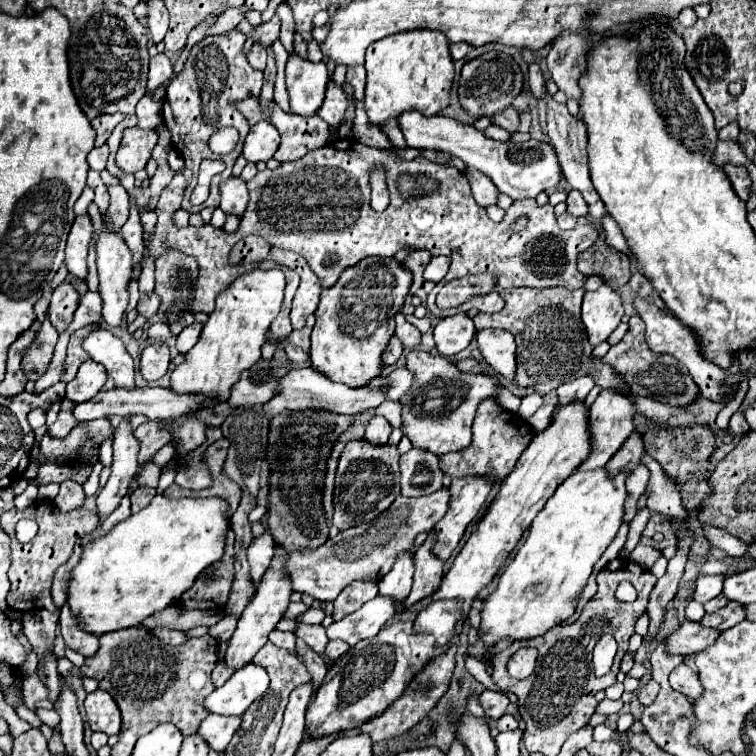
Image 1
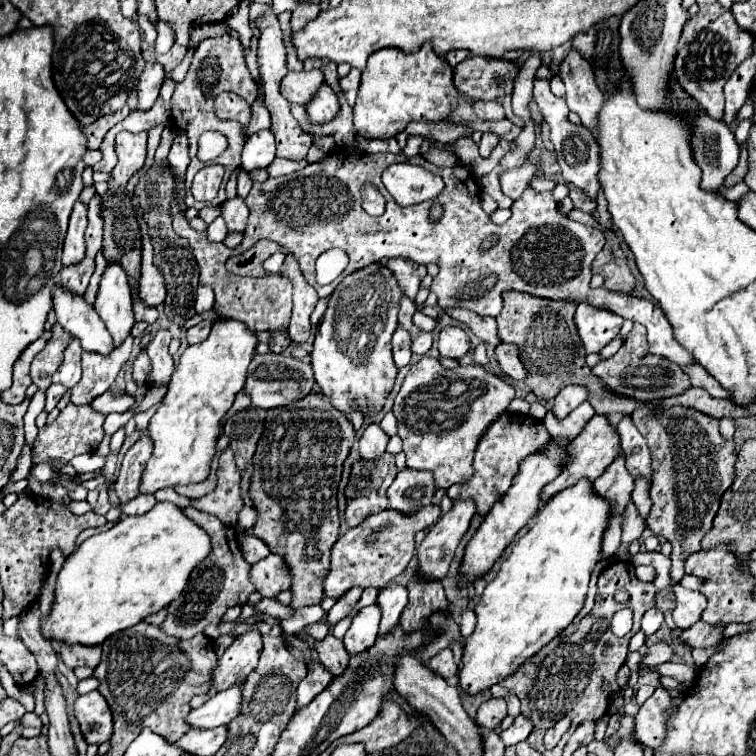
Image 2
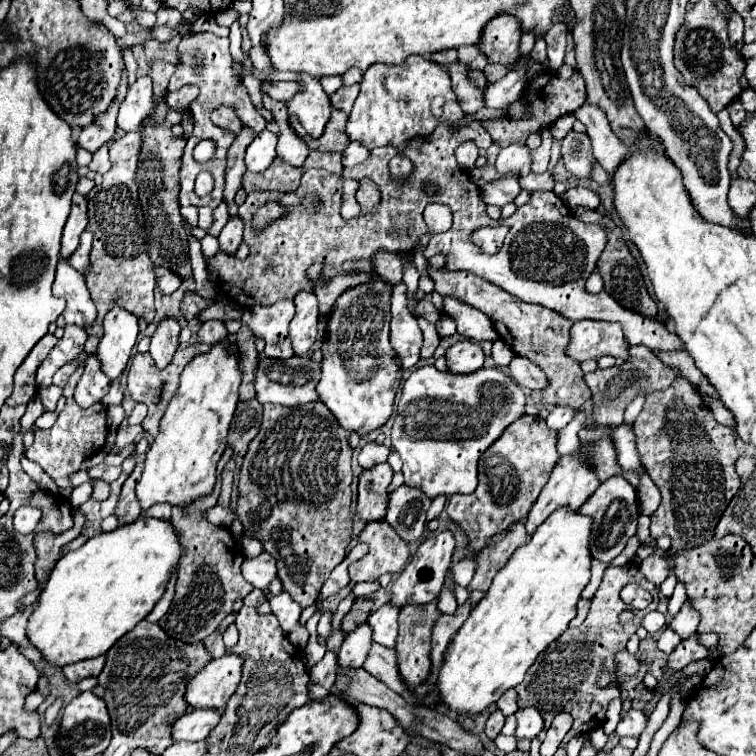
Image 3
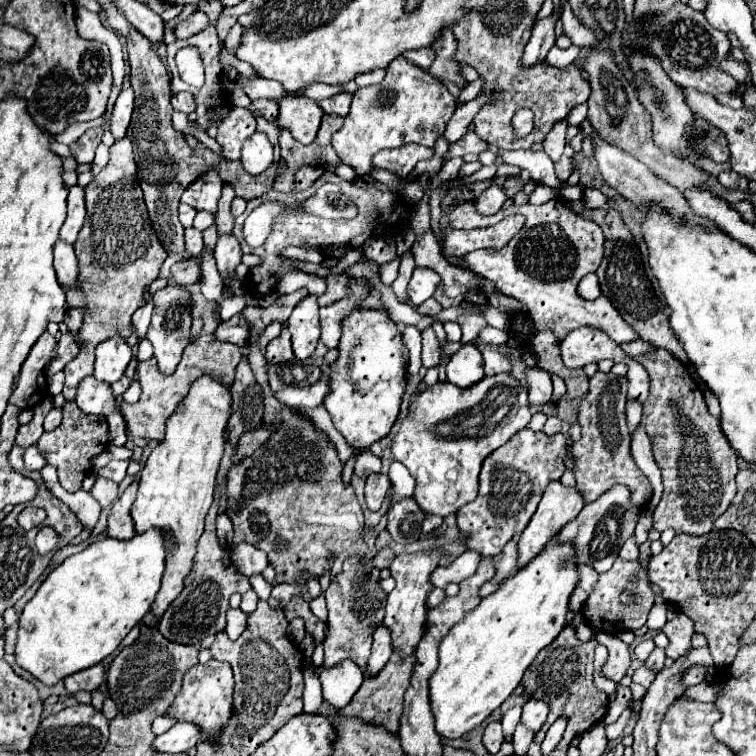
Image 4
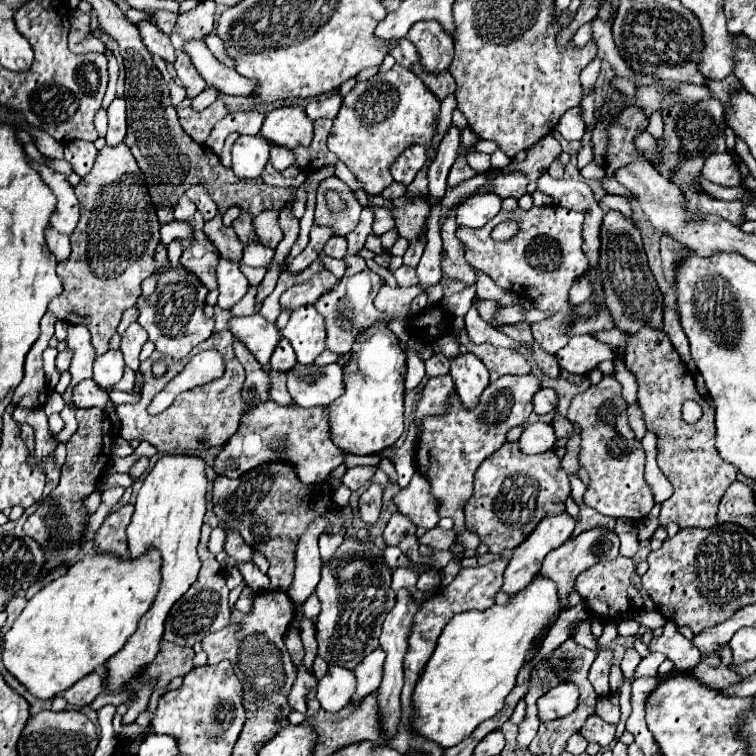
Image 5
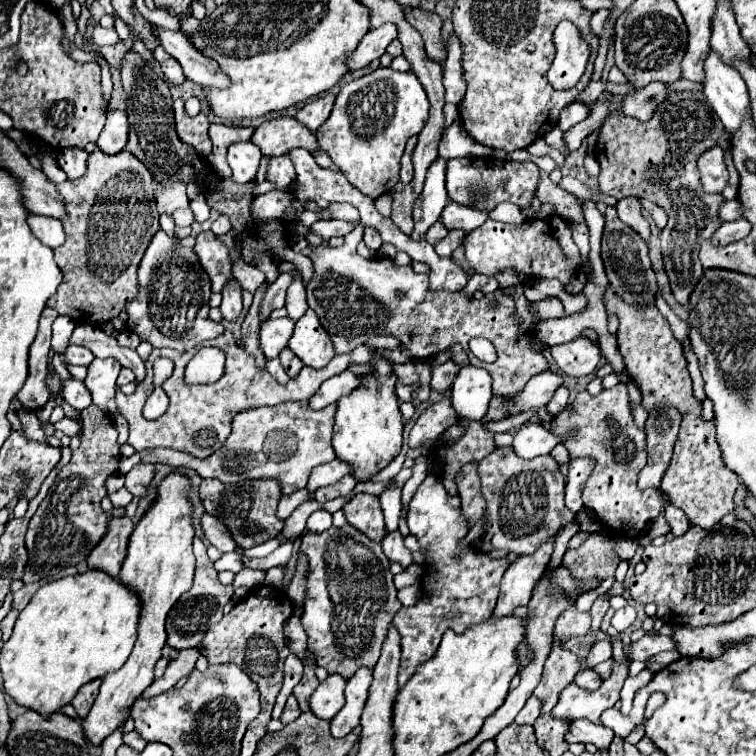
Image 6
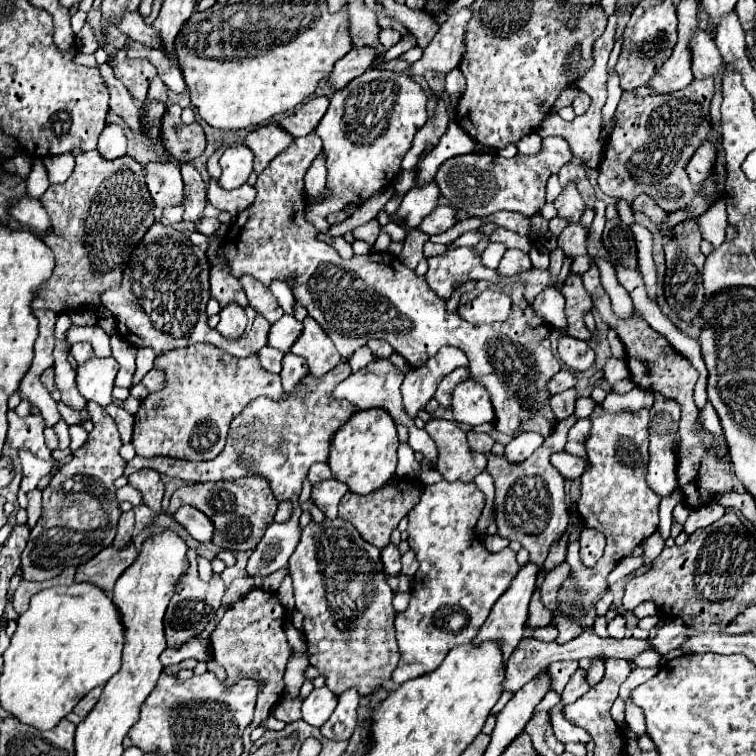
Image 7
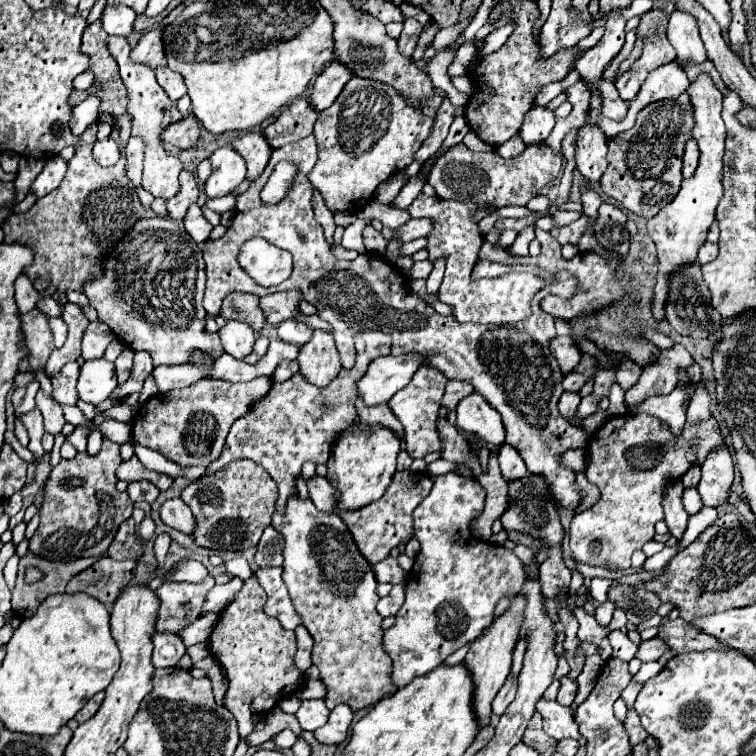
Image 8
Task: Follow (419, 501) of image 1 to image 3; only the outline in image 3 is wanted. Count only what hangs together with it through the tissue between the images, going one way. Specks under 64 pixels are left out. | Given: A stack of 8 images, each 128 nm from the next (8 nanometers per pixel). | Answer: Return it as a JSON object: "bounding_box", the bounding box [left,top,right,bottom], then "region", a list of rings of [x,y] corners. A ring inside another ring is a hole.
{"bounding_box":[242,520,410,590],"region":[[[382,520],[370,522],[362,530],[358,540],[362,544],[368,544],[370,552],[348,566],[352,582],[362,582],[362,580],[374,582],[386,572],[398,574],[408,562],[410,556],[408,544],[400,536],[396,536],[396,530],[392,530],[388,522]],[[262,552],[254,558],[244,558],[242,574],[254,588],[264,590],[276,578],[276,562],[268,552]]]}

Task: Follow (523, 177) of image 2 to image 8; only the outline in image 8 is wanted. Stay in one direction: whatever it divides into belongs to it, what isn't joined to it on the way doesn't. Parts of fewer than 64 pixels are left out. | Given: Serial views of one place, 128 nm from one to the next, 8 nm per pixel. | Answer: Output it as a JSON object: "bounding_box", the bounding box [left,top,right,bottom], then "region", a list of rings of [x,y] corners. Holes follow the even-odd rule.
{"bounding_box":[394,218,432,242],"region":[[[424,218],[408,220],[404,226],[400,226],[400,228],[394,230],[394,238],[400,240],[400,242],[410,242],[410,240],[428,236],[430,230],[432,230],[432,222],[428,222],[428,220],[424,220]]]}

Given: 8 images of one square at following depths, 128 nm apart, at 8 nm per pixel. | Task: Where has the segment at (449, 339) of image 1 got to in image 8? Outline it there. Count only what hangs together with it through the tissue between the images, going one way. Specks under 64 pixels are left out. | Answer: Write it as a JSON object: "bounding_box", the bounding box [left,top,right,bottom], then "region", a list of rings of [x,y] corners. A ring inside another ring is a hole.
{"bounding_box":[456,392,506,446],"region":[[[478,392],[464,398],[456,414],[458,414],[456,422],[460,430],[468,434],[476,434],[492,446],[504,444],[506,432],[500,414],[496,414],[496,410],[492,410],[492,406],[488,406],[488,402],[484,402],[484,396],[480,396]]]}

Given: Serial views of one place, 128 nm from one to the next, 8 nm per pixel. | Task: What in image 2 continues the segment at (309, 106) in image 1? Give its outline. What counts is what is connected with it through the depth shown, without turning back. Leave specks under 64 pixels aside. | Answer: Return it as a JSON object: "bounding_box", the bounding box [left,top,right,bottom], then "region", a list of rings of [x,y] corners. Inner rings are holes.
{"bounding_box":[280,70,324,104],"region":[[[302,70],[302,72],[288,72],[286,78],[282,80],[280,92],[282,96],[292,102],[292,104],[308,104],[308,98],[324,84],[324,74],[322,70]]]}

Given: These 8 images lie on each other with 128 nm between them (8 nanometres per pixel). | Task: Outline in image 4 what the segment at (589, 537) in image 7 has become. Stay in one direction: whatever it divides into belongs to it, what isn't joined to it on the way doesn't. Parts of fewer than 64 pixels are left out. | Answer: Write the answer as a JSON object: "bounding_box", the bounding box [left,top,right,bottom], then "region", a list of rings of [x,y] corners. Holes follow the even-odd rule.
{"bounding_box":[582,558,654,634],"region":[[[618,558],[618,560],[614,562],[614,566],[612,566],[608,572],[604,572],[604,574],[598,576],[598,580],[596,580],[596,584],[594,584],[594,588],[592,588],[592,592],[588,594],[588,600],[586,600],[584,606],[582,606],[582,616],[586,618],[586,622],[590,624],[590,628],[594,630],[594,634],[598,634],[598,632],[620,634],[620,632],[624,632],[624,630],[636,630],[636,628],[644,626],[652,604],[654,604],[654,592],[650,590],[648,582],[646,582],[646,572],[644,572],[644,568],[640,566],[640,562],[638,562],[638,560],[622,560],[622,558]],[[634,572],[640,574],[640,576],[638,576],[640,580],[638,580],[636,584],[630,584],[628,580],[630,580],[630,576],[632,576]],[[622,592],[632,594],[634,600],[632,600],[630,606],[624,606],[624,604],[620,602],[620,594],[622,594]]]}

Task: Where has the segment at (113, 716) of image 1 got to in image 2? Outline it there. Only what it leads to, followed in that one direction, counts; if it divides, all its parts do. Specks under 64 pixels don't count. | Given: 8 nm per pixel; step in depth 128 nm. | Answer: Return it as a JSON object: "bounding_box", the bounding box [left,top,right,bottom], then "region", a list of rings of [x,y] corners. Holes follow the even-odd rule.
{"bounding_box":[74,690,112,744],"region":[[[94,690],[78,696],[74,702],[74,716],[78,718],[80,732],[88,744],[104,744],[112,736],[112,712],[104,696]]]}

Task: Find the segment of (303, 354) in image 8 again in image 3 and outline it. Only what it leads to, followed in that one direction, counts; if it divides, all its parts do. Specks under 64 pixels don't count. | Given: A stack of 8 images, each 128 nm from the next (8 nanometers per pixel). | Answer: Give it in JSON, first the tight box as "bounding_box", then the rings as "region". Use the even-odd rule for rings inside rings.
{"bounding_box":[290,292,318,356],"region":[[[298,292],[294,304],[296,304],[296,316],[290,322],[290,338],[292,338],[294,354],[302,356],[316,342],[318,302],[314,292]]]}

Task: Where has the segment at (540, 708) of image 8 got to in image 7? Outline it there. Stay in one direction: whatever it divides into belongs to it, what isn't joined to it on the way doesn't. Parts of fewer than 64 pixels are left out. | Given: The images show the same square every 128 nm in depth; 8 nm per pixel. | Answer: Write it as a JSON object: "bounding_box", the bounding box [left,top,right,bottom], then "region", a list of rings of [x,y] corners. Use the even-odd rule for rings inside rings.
{"bounding_box":[548,702,592,744],"region":[[[562,702],[556,704],[554,708],[550,708],[548,714],[550,714],[552,730],[554,730],[554,734],[556,734],[556,738],[558,738],[560,742],[582,742],[582,744],[586,744],[586,742],[592,740],[586,730],[570,724],[570,722],[564,718],[564,714],[562,714]]]}

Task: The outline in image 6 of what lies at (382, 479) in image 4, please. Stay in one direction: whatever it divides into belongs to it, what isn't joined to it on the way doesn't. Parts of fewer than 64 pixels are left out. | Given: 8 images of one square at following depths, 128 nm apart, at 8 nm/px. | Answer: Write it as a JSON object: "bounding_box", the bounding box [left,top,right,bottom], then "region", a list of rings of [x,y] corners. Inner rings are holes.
{"bounding_box":[342,494,386,542],"region":[[[354,494],[344,506],[342,512],[346,520],[356,526],[360,532],[364,532],[370,540],[382,542],[386,536],[384,516],[380,508],[380,500],[370,494]]]}

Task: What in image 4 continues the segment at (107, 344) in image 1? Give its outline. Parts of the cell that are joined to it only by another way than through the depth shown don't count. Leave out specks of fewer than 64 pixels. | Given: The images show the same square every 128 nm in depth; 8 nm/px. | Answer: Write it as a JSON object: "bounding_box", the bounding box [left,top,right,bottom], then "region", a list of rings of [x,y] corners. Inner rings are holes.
{"bounding_box":[54,240,84,332],"region":[[[58,240],[54,244],[54,268],[58,274],[60,286],[74,286],[78,276],[78,260],[72,244]],[[74,308],[74,310],[68,310],[68,312],[66,312],[64,324],[68,326],[68,330],[78,332],[78,328],[82,326],[82,314],[84,314],[84,310],[82,310],[82,308]]]}

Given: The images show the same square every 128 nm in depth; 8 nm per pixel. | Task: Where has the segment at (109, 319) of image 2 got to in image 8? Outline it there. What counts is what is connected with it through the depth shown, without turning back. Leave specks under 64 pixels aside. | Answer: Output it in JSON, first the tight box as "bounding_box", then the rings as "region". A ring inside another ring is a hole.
{"bounding_box":[78,358,116,404],"region":[[[100,358],[100,360],[86,360],[80,366],[80,378],[78,378],[78,398],[90,404],[100,404],[110,396],[110,392],[116,388],[116,376],[114,376],[114,364]]]}

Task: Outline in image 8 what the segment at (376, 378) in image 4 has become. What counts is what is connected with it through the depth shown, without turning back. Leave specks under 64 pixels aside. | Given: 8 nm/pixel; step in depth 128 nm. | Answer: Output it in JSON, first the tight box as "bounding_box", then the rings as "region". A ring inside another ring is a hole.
{"bounding_box":[328,426,400,510],"region":[[[350,426],[332,450],[328,460],[328,482],[332,488],[338,490],[338,508],[340,510],[358,510],[368,506],[370,502],[382,498],[386,486],[392,482],[396,472],[396,456],[400,452],[400,440],[394,436],[392,430],[382,426]]]}

